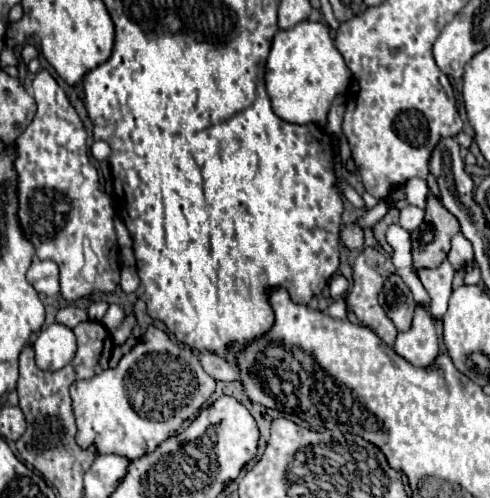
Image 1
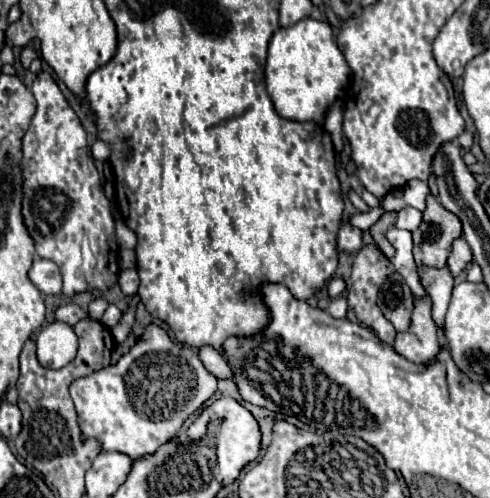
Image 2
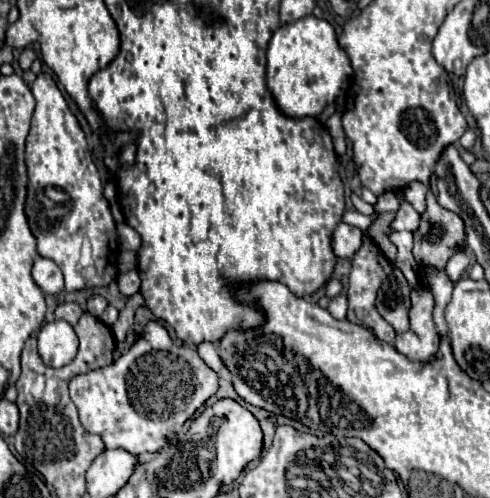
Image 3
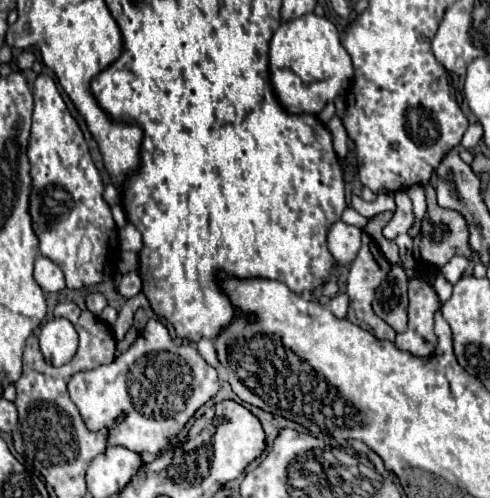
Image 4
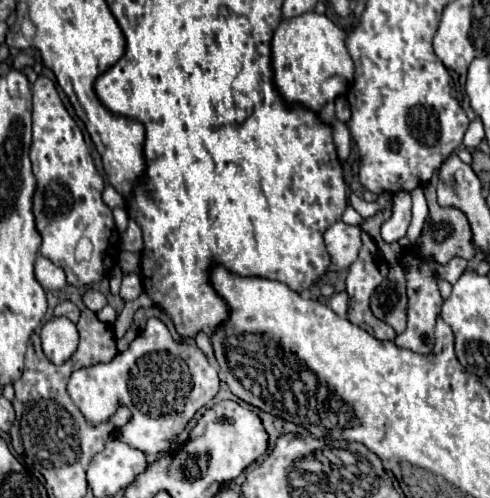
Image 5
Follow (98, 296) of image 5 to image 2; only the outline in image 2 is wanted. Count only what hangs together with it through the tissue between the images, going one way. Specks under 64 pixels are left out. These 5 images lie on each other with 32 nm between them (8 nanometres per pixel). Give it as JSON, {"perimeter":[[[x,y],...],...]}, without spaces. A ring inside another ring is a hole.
{"perimeter":[[[94,298],[94,300],[88,304],[88,314],[90,314],[92,318],[100,320],[102,314],[104,314],[104,310],[106,310],[106,306],[108,306],[108,302],[106,302],[104,298]]]}

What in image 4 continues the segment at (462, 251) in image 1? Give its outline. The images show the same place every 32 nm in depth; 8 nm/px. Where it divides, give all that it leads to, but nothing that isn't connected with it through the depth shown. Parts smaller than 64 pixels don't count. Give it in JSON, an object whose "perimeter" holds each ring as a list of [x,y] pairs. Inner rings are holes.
{"perimeter":[[[456,256],[456,258],[452,258],[444,268],[434,268],[434,266],[432,266],[432,270],[438,270],[440,274],[444,274],[444,278],[446,278],[450,284],[456,284],[456,282],[460,280],[460,276],[466,272],[468,264],[470,264],[468,258]]]}

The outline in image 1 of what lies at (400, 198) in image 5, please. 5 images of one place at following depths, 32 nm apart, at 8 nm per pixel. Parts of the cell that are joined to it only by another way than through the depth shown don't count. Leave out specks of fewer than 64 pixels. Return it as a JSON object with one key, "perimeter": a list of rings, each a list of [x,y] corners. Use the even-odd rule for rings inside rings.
{"perimeter":[[[406,206],[406,208],[400,210],[398,226],[402,226],[408,232],[412,232],[412,230],[416,230],[422,224],[422,220],[424,220],[424,210],[420,210],[416,206]]]}

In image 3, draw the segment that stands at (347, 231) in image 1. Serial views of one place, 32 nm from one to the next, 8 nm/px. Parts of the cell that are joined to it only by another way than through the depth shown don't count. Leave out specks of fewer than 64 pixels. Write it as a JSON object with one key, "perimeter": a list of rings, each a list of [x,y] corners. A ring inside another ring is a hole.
{"perimeter":[[[340,222],[336,226],[336,230],[332,232],[332,252],[336,254],[336,258],[350,260],[358,252],[360,244],[362,244],[362,230],[360,228]]]}

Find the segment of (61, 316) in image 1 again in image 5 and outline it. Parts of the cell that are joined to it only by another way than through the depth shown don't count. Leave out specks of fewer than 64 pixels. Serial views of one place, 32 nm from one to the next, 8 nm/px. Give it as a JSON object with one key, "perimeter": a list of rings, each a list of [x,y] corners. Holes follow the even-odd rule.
{"perimeter":[[[66,300],[66,302],[60,302],[56,308],[54,308],[54,314],[56,316],[68,316],[72,322],[78,322],[78,308],[70,302],[70,300]]]}

